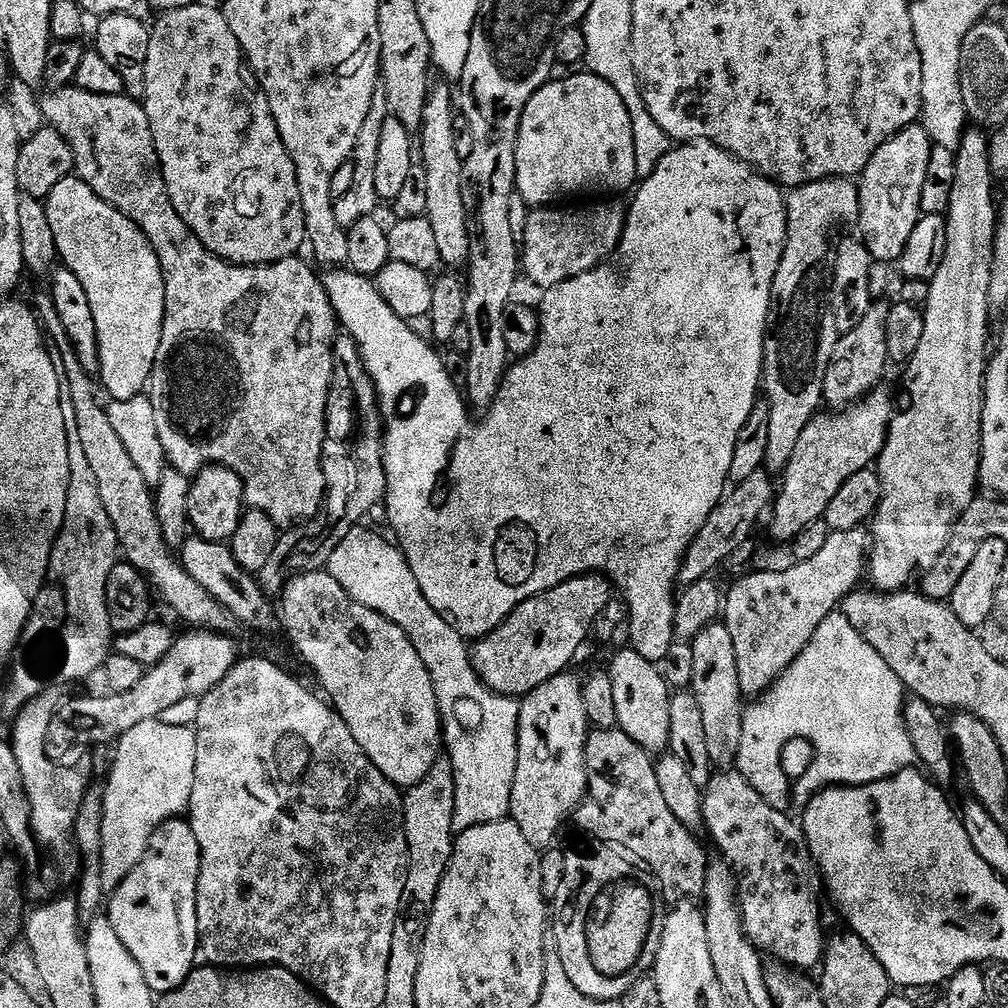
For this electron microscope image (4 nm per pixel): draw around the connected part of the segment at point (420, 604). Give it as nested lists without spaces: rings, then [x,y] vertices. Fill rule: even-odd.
[[[353,526],[337,539],[326,570],[336,579],[338,586],[346,590],[351,600],[382,614],[382,618],[394,622],[394,626],[407,634],[414,650],[418,650],[418,658],[422,658],[430,674],[430,682],[434,682],[442,717],[442,740],[446,745],[447,759],[454,766],[453,833],[459,834],[474,826],[503,820],[509,815],[512,806],[512,787],[518,758],[516,731],[520,721],[521,701],[510,696],[500,696],[482,683],[472,665],[469,641],[460,636],[454,626],[444,621],[442,614],[438,614],[430,602],[426,602],[426,594],[422,594],[422,586],[418,586],[418,578],[414,578],[414,570],[410,570],[404,553],[389,537],[388,541],[386,537],[364,527]]]

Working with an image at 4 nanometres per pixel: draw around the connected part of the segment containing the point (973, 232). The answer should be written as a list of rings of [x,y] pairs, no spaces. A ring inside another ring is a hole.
[[[984,130],[965,131],[960,147],[956,149],[956,169],[954,170],[954,190],[950,193],[950,206],[946,213],[948,225],[946,226],[946,254],[942,254],[942,266],[938,266],[938,274],[930,284],[930,296],[922,307],[924,314],[924,329],[922,330],[922,343],[918,350],[914,350],[914,358],[906,365],[908,373],[904,376],[904,388],[908,391],[908,409],[905,412],[897,411],[892,417],[888,427],[888,437],[884,448],[880,452],[878,461],[878,475],[880,477],[880,505],[876,514],[870,521],[870,555],[868,558],[867,575],[872,576],[871,587],[878,592],[894,593],[909,587],[912,579],[931,570],[938,562],[942,550],[946,550],[946,542],[950,542],[952,531],[960,516],[970,506],[970,502],[977,497],[980,484],[980,431],[982,430],[982,414],[984,413],[984,373],[986,361],[990,356],[990,340],[988,344],[988,316],[990,317],[990,274],[994,262],[994,238],[996,237],[996,217],[998,203],[996,192],[992,189],[994,175],[990,166],[988,153],[989,133]]]

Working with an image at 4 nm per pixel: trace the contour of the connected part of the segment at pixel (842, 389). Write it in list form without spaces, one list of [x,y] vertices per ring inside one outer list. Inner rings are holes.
[[[877,299],[866,312],[866,318],[862,318],[858,326],[847,329],[841,335],[826,370],[824,404],[829,409],[849,408],[864,399],[869,392],[877,391],[881,387],[880,379],[883,378],[884,371],[890,368],[886,350],[886,318],[890,318],[891,309],[892,304],[887,299]]]

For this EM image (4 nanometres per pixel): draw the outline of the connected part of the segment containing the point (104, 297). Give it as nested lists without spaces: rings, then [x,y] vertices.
[[[73,174],[67,176],[65,180],[62,182],[58,182],[58,186],[54,186],[54,190],[48,196],[46,201],[46,207],[48,210],[48,217],[50,218],[50,230],[54,230],[54,242],[56,243],[56,254],[57,257],[62,261],[63,267],[69,268],[69,270],[77,275],[79,279],[82,281],[82,287],[86,290],[86,295],[90,301],[90,310],[94,313],[94,326],[98,326],[98,350],[100,351],[100,375],[98,377],[99,383],[102,385],[104,383],[104,388],[109,392],[109,397],[112,400],[129,400],[130,398],[134,398],[135,396],[141,395],[149,387],[150,381],[152,379],[152,371],[154,370],[154,362],[158,358],[158,342],[162,342],[162,326],[164,325],[164,312],[166,310],[166,286],[164,285],[164,271],[162,270],[162,266],[158,262],[158,254],[156,251],[150,246],[150,242],[146,238],[146,234],[142,234],[142,230],[138,225],[134,222],[130,222],[130,218],[126,218],[123,214],[120,213],[117,208],[112,208],[105,200],[102,199],[98,194],[94,194],[94,190],[90,190],[90,186],[86,183],[85,180],[80,179],[79,176]]]

